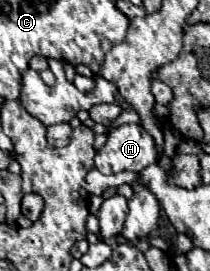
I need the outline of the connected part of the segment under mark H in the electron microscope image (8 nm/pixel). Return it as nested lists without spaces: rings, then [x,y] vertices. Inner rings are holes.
[[[123,124],[107,134],[107,142],[101,150],[95,154],[95,168],[103,174],[117,174],[123,170],[139,172],[145,166],[157,162],[159,152],[155,148],[155,140],[149,136],[149,132],[141,124]]]

